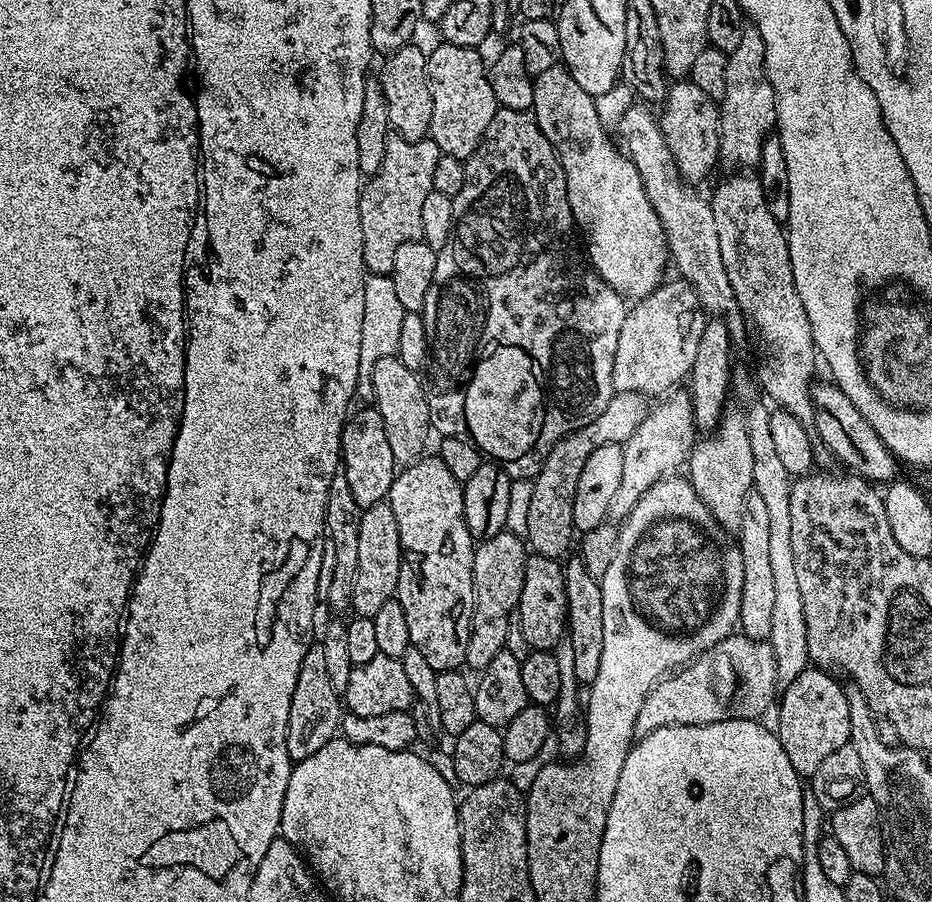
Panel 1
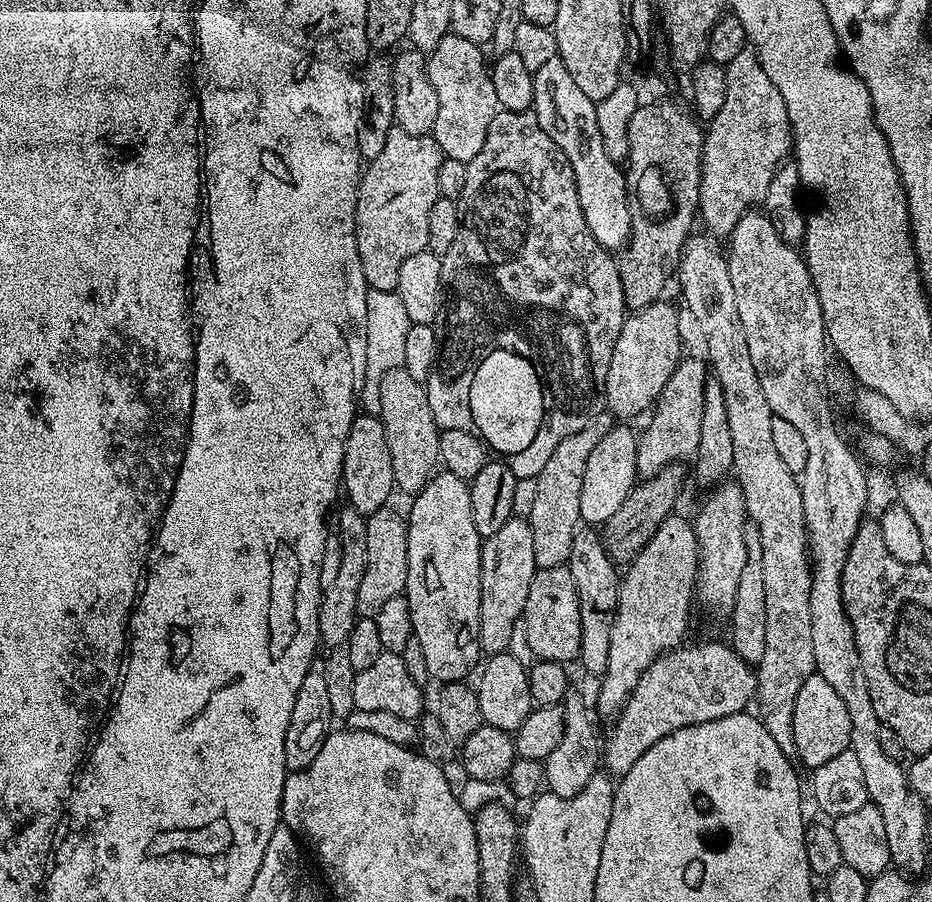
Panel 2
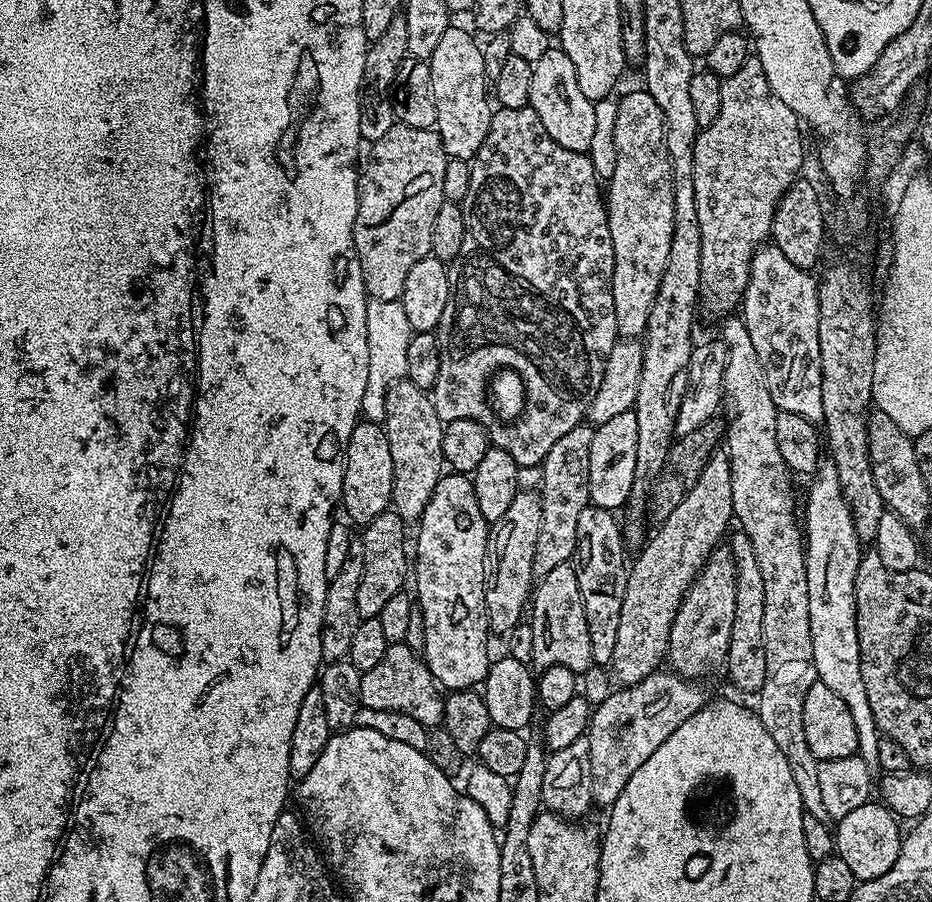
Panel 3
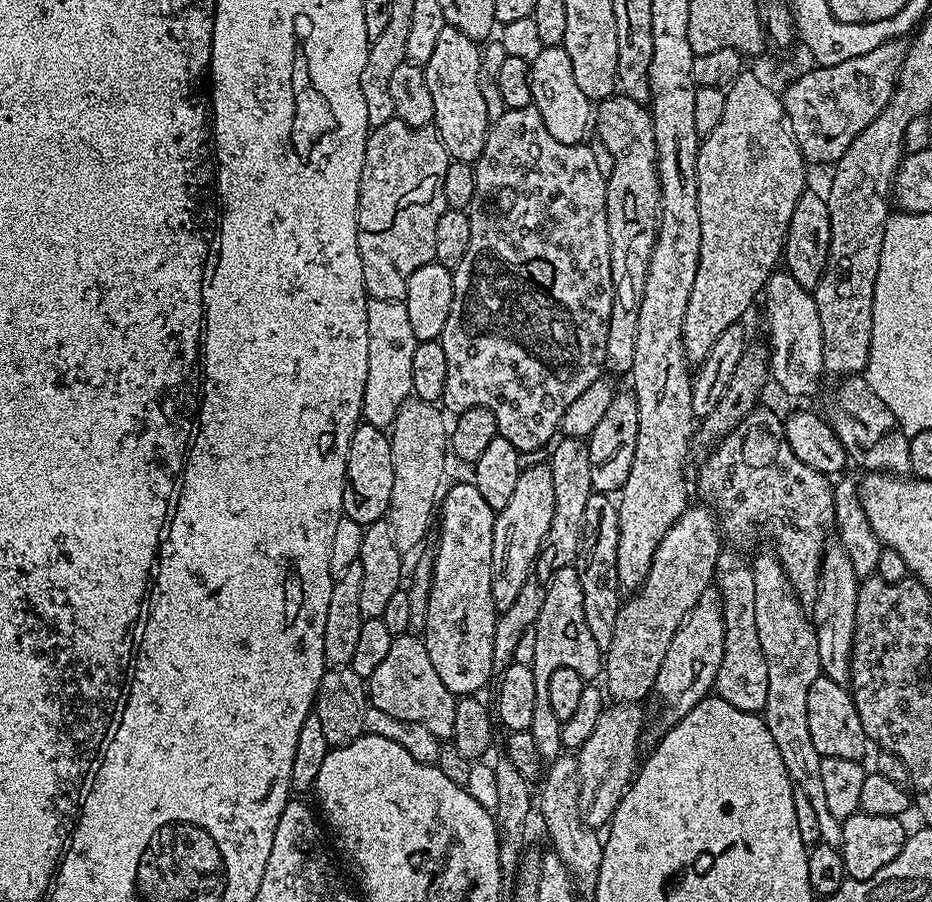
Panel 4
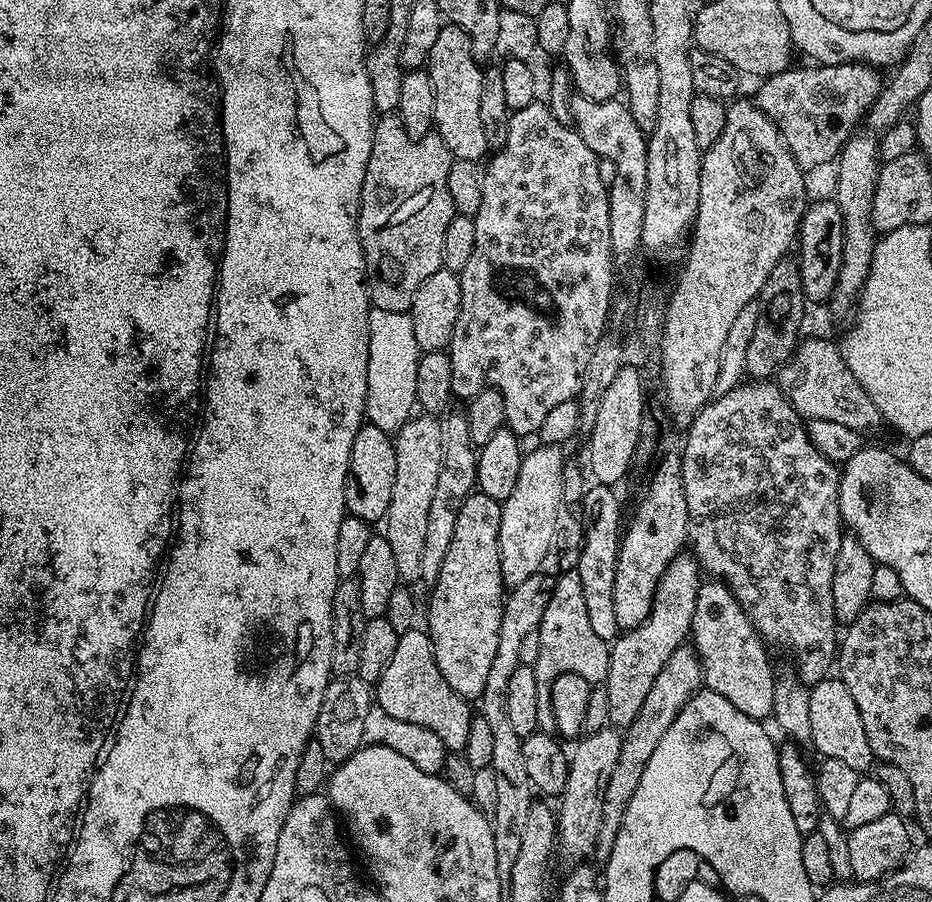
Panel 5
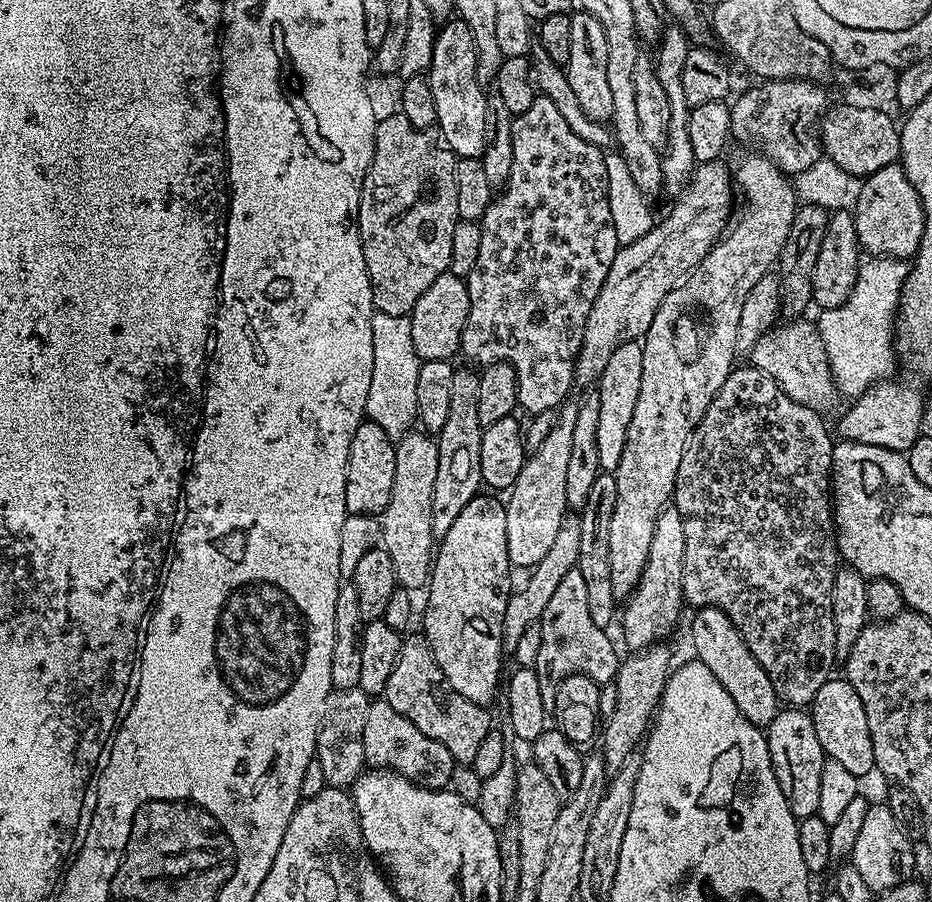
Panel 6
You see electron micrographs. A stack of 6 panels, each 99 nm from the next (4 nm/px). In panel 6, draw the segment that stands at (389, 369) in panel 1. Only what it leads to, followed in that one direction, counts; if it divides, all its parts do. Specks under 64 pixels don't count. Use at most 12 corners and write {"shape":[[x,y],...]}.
{"shape":[[436,440],[395,441],[394,486],[379,517],[397,585],[424,590],[434,559]]}

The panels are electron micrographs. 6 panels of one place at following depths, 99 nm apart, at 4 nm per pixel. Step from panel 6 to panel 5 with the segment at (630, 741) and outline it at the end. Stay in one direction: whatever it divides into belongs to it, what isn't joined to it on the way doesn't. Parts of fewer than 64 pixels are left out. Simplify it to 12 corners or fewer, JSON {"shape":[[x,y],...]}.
{"shape":[[675,556],[646,622],[611,641],[608,722],[638,718],[692,635],[702,569]]}

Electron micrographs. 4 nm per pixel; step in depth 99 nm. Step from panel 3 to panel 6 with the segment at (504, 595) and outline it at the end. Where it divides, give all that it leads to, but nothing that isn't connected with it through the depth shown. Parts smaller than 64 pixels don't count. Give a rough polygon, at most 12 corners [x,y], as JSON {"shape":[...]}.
{"shape":[[569,398],[506,496],[513,569],[535,568],[565,527],[579,403]]}

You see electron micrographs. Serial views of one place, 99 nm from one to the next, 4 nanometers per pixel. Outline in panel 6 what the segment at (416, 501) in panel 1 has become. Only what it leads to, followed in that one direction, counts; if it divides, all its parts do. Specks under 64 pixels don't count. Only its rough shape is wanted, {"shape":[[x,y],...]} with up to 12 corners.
{"shape":[[477,494],[434,552],[422,635],[491,705],[506,659],[506,504]]}

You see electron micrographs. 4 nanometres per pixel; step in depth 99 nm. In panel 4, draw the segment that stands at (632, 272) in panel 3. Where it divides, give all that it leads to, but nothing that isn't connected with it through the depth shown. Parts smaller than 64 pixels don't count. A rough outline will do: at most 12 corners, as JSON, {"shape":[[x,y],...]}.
{"shape":[[594,108],[607,173],[607,371],[631,373],[660,223],[652,113]]}

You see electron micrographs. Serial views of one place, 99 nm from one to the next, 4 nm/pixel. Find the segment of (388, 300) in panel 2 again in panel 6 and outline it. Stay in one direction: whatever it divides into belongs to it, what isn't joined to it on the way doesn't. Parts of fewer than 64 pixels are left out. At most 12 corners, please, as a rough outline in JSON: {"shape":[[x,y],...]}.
{"shape":[[373,311],[364,411],[394,442],[418,417],[408,316]]}

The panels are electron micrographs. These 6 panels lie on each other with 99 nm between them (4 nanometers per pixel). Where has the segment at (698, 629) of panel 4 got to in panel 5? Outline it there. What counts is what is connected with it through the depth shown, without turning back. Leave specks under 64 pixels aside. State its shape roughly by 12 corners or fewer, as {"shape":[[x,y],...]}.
{"shape":[[674,650],[623,729],[602,798],[595,859],[606,862],[626,806],[704,668]]}

